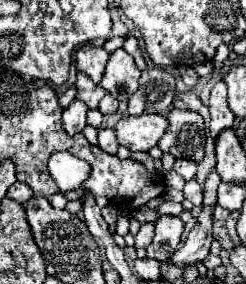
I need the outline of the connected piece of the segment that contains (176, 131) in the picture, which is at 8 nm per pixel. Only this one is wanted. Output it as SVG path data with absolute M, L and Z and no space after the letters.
M176 108L168 112L168 128L158 142L162 152L172 154L174 158L200 162L204 158L204 144L204 120L198 112Z

